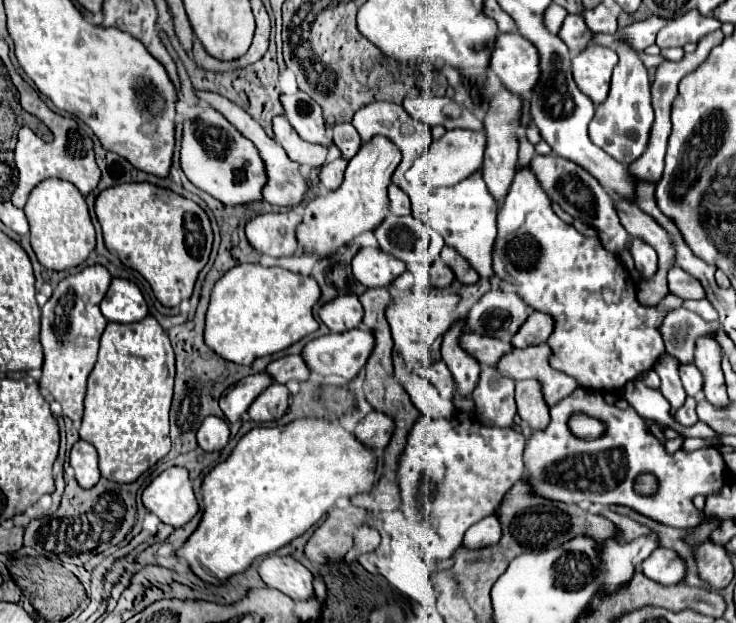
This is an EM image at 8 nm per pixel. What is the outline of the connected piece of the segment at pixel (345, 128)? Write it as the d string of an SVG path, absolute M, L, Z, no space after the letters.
M339 123L333 127L333 143L339 147L341 157L349 161L361 147L361 137L351 123Z

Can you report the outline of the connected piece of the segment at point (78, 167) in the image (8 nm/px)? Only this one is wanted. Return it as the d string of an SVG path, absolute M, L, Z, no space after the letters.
M7 61L7 71L11 75L11 81L13 85L17 87L17 92L21 95L21 107L39 117L45 125L49 125L51 133L53 133L53 141L51 143L45 143L43 139L39 139L35 133L32 132L26 126L23 126L17 136L17 147L15 147L15 163L17 163L17 169L19 169L19 181L17 181L17 189L13 191L11 195L11 203L15 207L25 207L25 201L29 197L29 193L33 191L33 187L37 187L41 181L49 179L49 177L57 177L57 179L65 179L69 183L73 183L83 195L87 195L89 191L93 191L101 179L101 171L95 163L95 157L93 157L93 143L89 139L89 135L83 131L83 127L75 121L75 119L69 119L69 117L61 117L57 113L53 113L39 97L39 93L23 81L23 77L15 71L13 63Z

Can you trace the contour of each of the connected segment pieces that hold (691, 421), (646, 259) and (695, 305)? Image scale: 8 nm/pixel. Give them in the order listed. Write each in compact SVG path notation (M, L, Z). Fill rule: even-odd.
M687 397L685 405L675 413L675 419L677 419L681 425L685 425L685 427L695 425L695 423L697 423L697 415L695 415L695 399Z
M631 241L629 245L629 253L635 261L635 267L641 271L643 277L651 277L657 269L657 257L655 257L655 249L651 249L645 241Z
M703 299L703 301L683 301L683 307L697 313L705 321L717 321L717 311L711 307L711 303L707 299Z

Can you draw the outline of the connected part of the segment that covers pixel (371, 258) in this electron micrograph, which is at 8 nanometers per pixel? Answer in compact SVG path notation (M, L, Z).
M361 247L351 261L353 275L365 287L389 287L389 283L407 271L407 265L379 247Z

